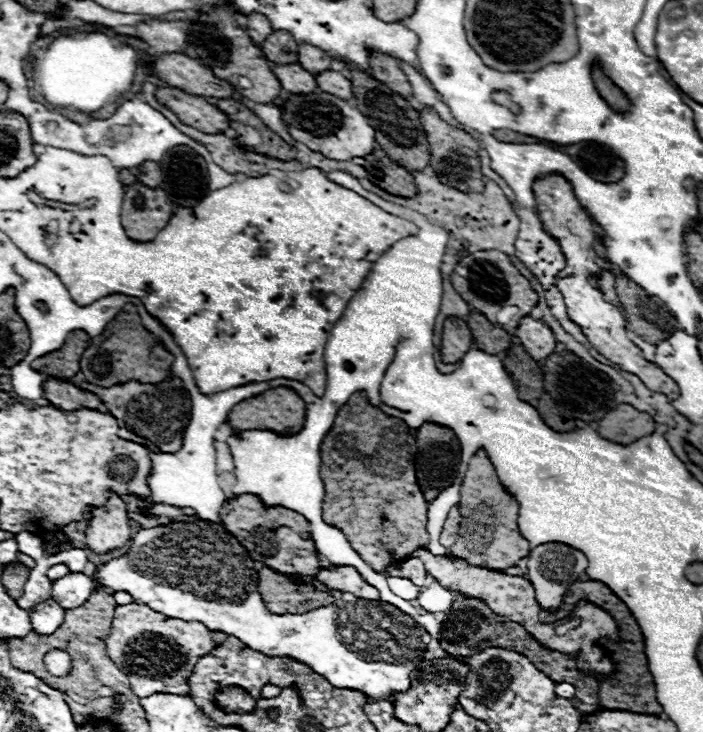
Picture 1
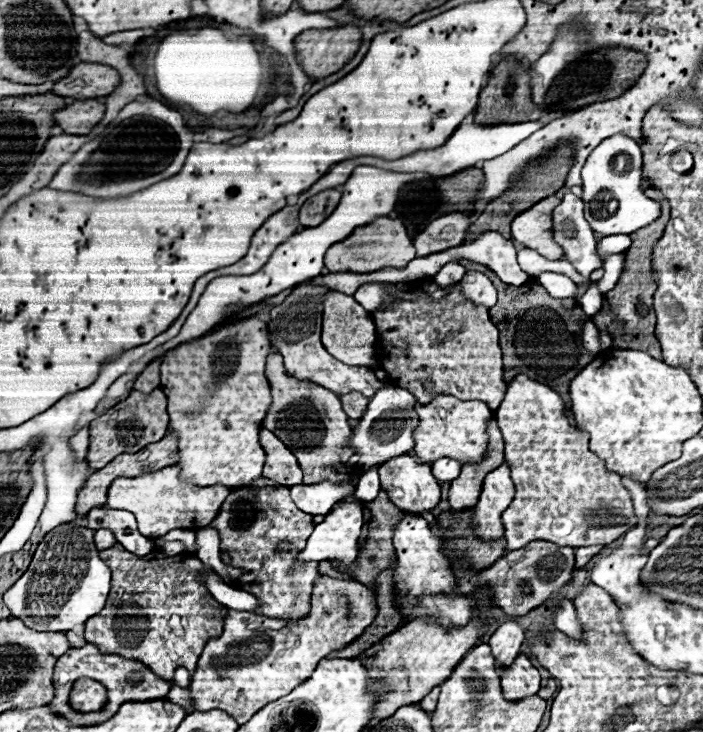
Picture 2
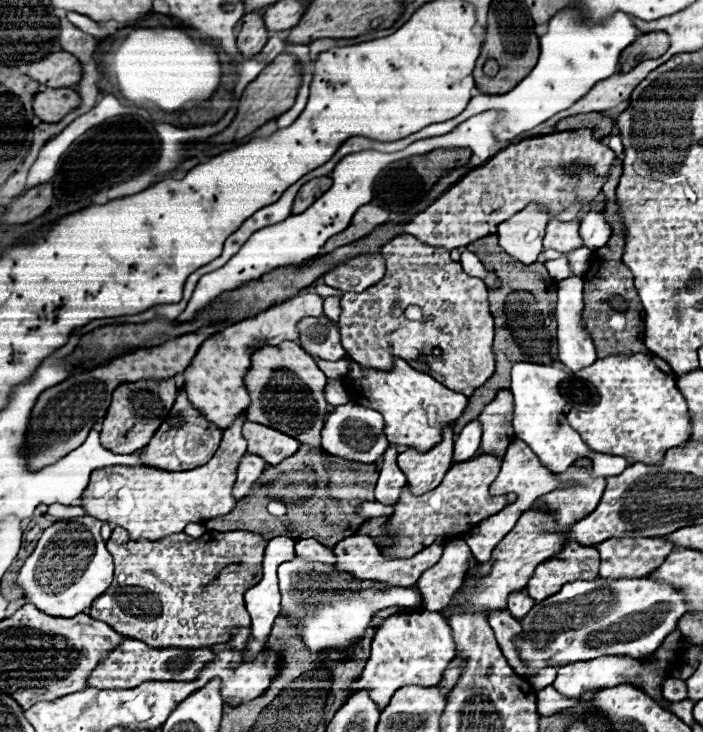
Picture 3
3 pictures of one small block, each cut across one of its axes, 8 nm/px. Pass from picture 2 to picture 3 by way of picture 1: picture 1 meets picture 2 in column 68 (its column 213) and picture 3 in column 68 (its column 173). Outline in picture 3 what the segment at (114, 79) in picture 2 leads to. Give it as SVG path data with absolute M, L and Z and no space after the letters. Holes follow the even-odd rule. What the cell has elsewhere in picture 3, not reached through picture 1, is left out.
M50 52L38 62L26 64L26 74L48 88L68 88L82 76L80 62L68 52Z

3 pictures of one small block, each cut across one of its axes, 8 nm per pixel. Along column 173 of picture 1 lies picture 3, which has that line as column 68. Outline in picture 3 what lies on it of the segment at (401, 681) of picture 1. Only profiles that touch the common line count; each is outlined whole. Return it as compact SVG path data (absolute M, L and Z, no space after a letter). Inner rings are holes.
M82 516L80 528L60 528L60 522L56 522L44 530L36 552L28 556L16 578L16 584L24 590L24 596L36 604L38 610L50 616L72 618L74 614L90 608L92 602L112 584L112 556L100 536L100 526L102 522L96 518Z

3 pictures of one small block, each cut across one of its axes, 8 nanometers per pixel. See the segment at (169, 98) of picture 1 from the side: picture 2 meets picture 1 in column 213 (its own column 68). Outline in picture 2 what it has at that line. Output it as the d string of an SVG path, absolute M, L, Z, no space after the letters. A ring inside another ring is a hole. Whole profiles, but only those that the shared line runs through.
M76 100L54 112L56 124L66 134L88 134L104 116L104 106L100 100Z

